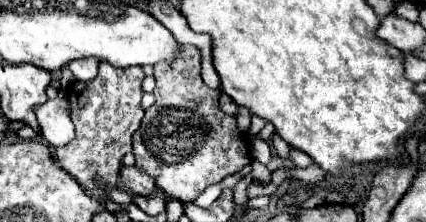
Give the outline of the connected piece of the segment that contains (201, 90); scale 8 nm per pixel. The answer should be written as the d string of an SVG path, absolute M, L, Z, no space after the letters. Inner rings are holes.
M183 46L181 56L173 66L165 62L155 64L155 80L155 104L145 110L141 130L133 134L135 166L155 178L155 184L167 196L181 202L193 202L207 186L219 184L229 174L235 174L243 166L251 164L251 152L247 144L249 138L245 140L245 136L239 132L235 116L229 116L219 108L219 90L205 86L201 78L201 50L197 50L195 46Z

